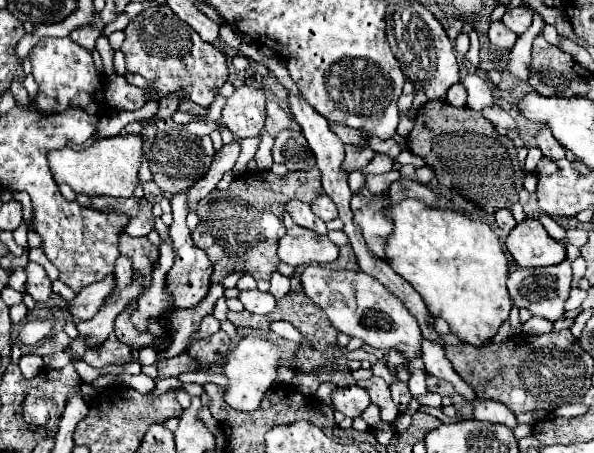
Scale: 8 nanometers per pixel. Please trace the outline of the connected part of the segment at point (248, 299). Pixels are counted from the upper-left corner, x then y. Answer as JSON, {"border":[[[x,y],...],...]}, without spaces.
{"border":[[[258,289],[240,291],[238,299],[246,307],[246,311],[258,313],[258,315],[266,315],[266,313],[274,311],[274,305],[276,305],[276,299],[270,293],[264,293],[264,291],[258,291]]]}

